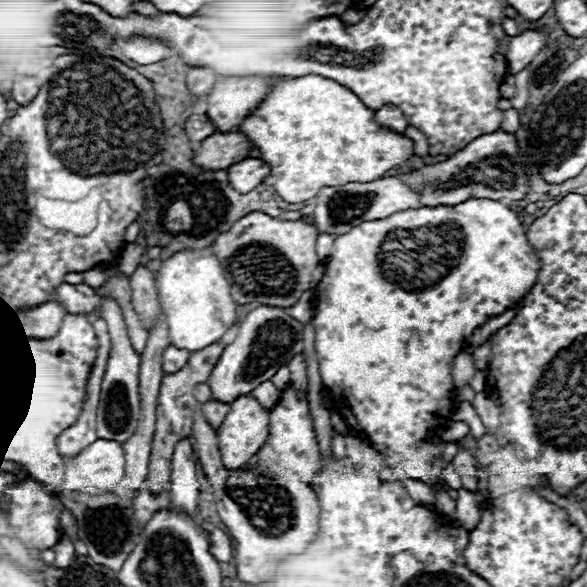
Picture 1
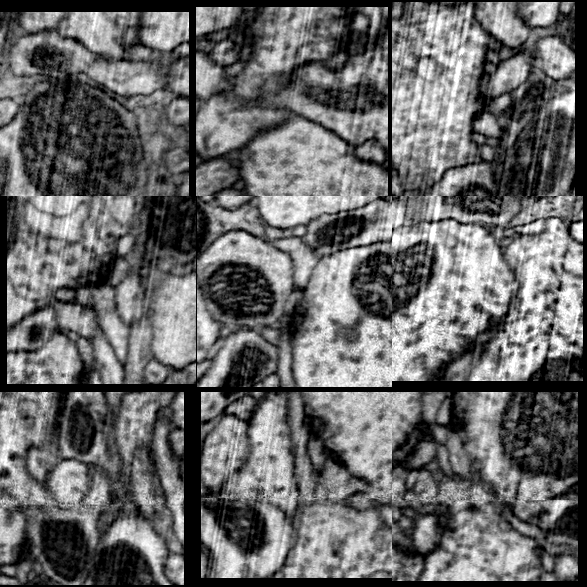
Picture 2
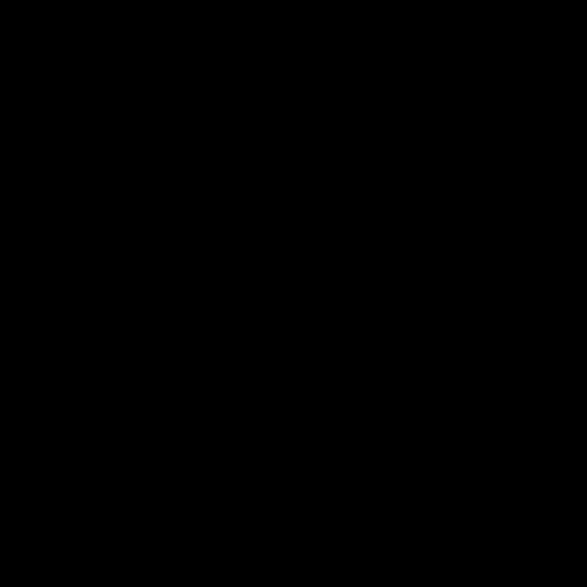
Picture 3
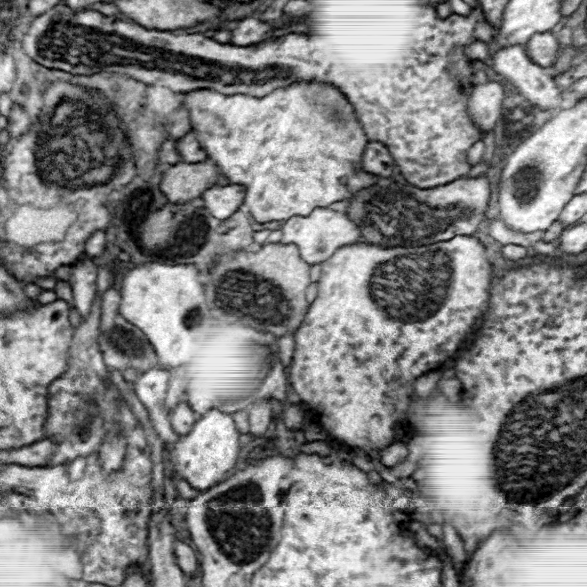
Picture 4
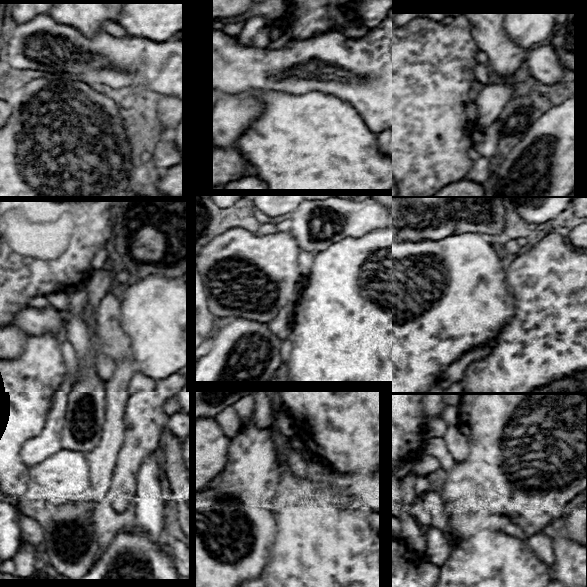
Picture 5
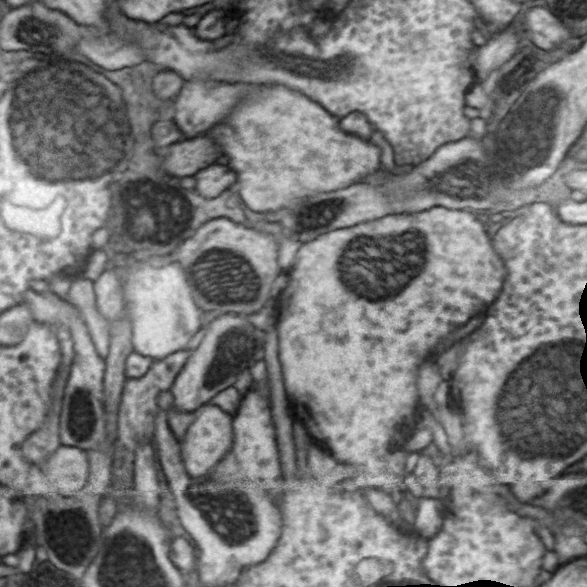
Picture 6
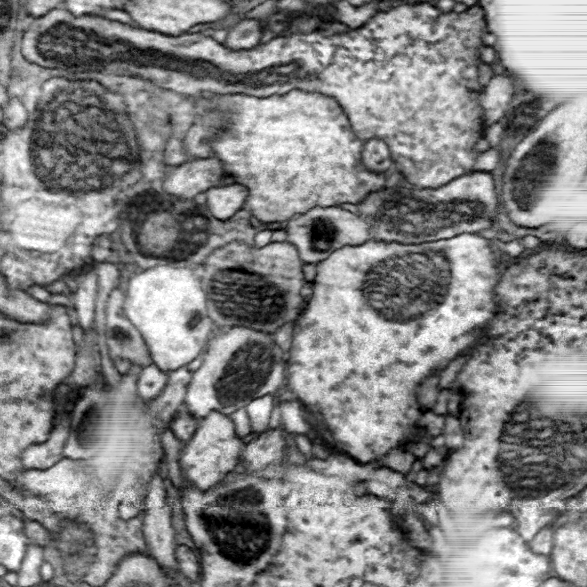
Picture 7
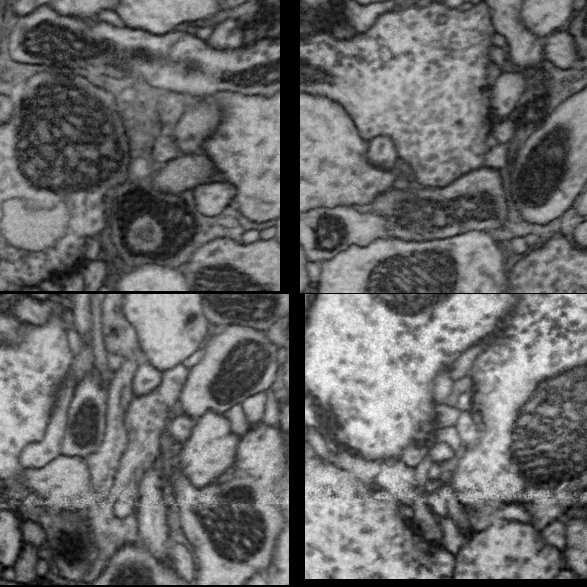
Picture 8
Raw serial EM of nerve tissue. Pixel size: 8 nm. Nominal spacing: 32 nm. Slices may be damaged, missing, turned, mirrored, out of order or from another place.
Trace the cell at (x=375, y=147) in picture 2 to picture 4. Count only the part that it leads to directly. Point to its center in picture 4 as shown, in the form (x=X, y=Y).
(x=376, y=159)

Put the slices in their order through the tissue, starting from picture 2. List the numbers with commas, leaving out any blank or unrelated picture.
2, 6, 1, 5, 8, 7, 4

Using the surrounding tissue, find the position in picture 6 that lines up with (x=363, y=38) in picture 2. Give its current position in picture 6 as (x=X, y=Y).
(x=345, y=9)

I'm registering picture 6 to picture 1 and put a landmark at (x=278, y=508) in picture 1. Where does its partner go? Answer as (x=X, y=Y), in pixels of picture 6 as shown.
(x=240, y=515)

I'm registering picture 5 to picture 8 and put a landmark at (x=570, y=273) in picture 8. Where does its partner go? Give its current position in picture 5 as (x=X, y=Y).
(x=564, y=276)

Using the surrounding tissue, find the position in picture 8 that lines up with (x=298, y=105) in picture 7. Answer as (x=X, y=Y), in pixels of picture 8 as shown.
(x=304, y=104)

